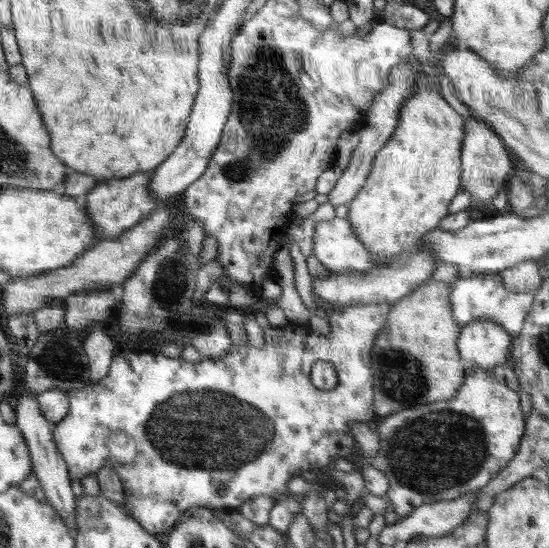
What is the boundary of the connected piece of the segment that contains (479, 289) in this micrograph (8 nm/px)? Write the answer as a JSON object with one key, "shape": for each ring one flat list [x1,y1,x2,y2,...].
{"shape":[[465,272,453,281,449,282,449,308,455,324,460,329,475,320,491,320,499,328,511,336,517,336,522,330,525,318,531,309,533,295,513,295,502,284,500,274,497,273,478,273]]}

